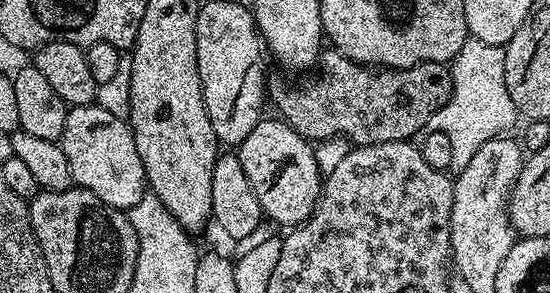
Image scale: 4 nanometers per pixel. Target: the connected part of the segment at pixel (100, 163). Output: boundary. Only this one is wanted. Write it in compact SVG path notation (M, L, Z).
M97 102L85 104L79 108L70 108L66 113L64 134L60 141L64 157L68 160L71 178L77 187L88 190L113 208L128 210L140 202L142 196L147 195L148 185L144 162L140 162L140 150L136 150L136 138L132 134L129 123L116 114L108 114Z

